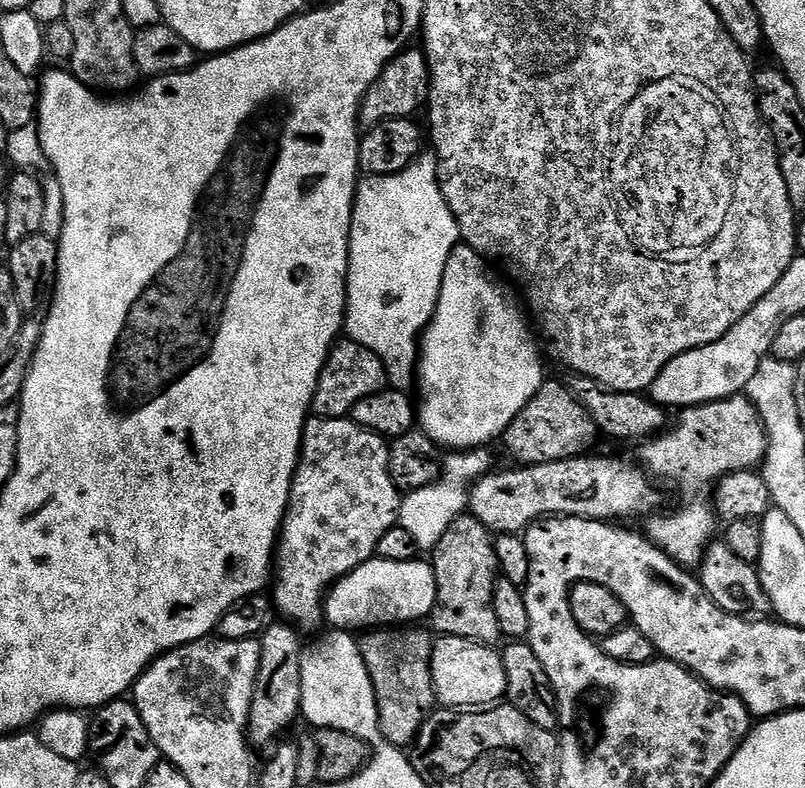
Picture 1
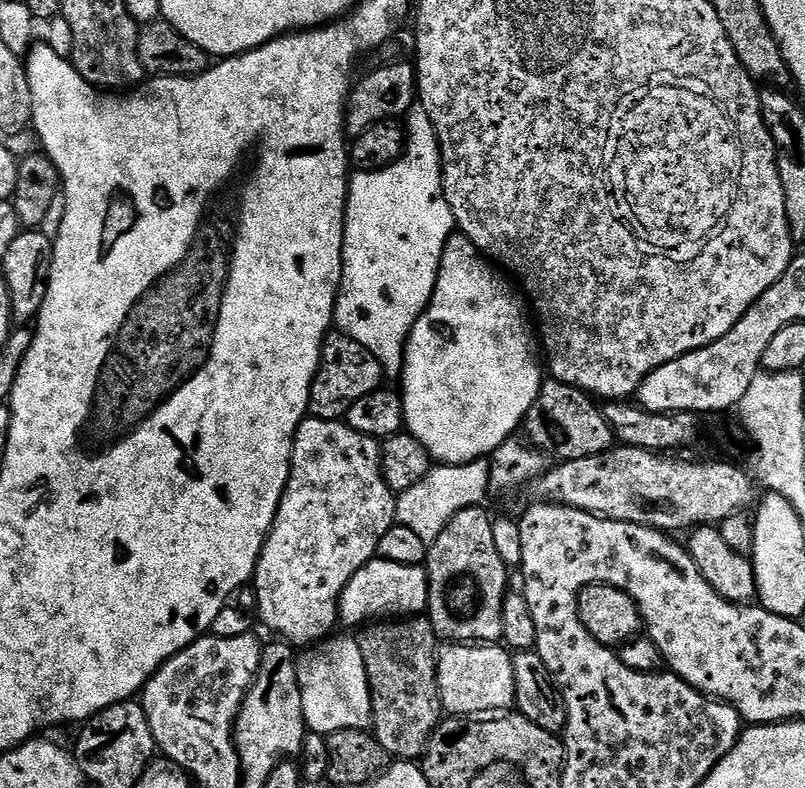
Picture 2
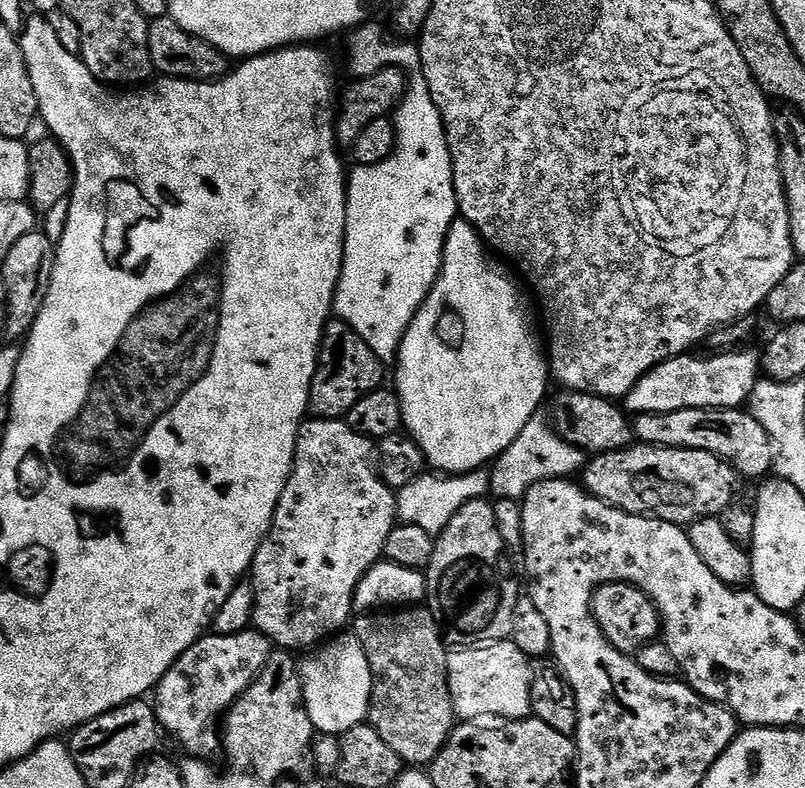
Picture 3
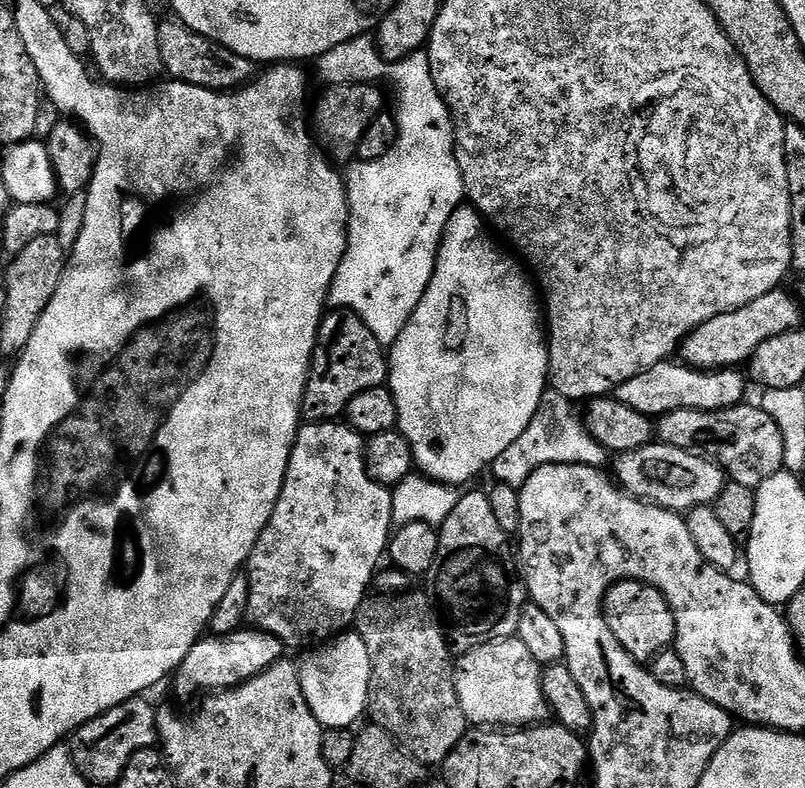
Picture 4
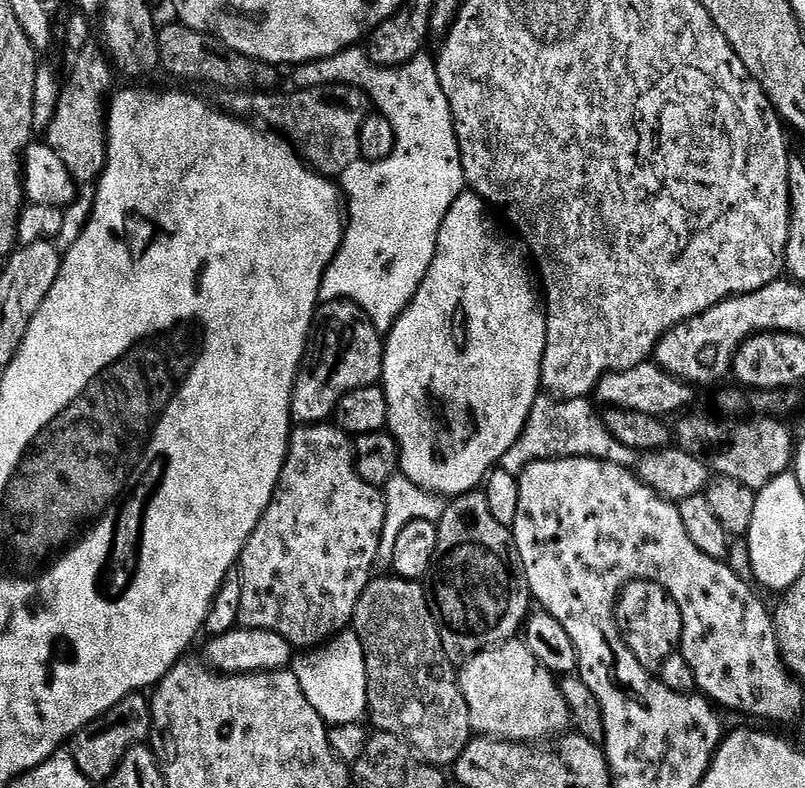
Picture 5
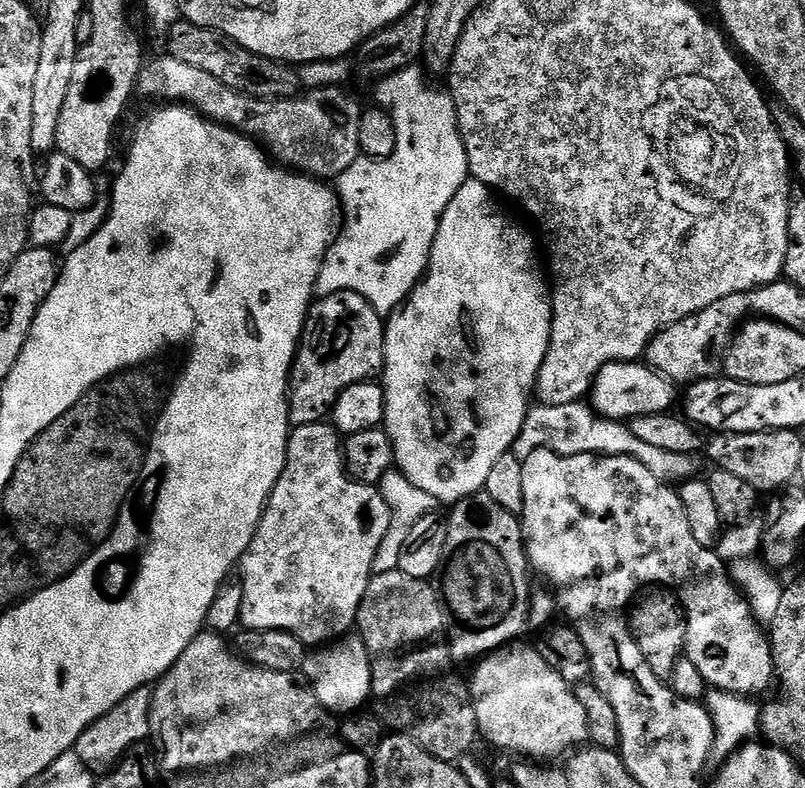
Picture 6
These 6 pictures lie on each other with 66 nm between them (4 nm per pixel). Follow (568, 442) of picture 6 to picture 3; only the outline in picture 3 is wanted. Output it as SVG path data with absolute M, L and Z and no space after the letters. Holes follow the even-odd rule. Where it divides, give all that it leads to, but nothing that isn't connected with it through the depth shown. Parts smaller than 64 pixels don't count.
M539 411L522 428L518 438L507 447L507 450L492 462L489 491L495 499L517 501L523 499L525 493L540 481L569 479L583 471L587 461L587 453L561 438L547 415Z

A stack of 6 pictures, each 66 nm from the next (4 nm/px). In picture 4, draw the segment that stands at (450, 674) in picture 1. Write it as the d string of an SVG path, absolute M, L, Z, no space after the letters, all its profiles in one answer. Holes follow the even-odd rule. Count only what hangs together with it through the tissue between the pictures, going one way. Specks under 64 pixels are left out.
M515 638L491 640L489 644L478 644L467 650L469 652L464 652L461 656L459 653L455 666L458 702L469 725L503 726L508 730L516 730L521 726L539 725L549 719L550 705L540 681L542 665L530 655L530 650L526 650L523 642Z

